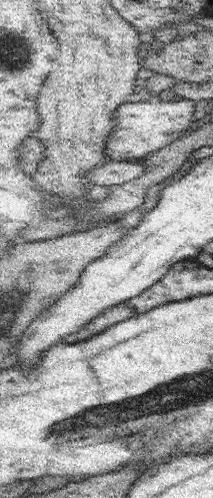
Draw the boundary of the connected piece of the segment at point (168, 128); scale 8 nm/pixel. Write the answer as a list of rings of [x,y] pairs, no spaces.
[[[158,96],[143,101],[132,101],[117,110],[117,132],[109,140],[107,155],[118,161],[144,161],[150,154],[158,152],[181,139],[196,120],[197,101],[181,99],[166,101]]]

